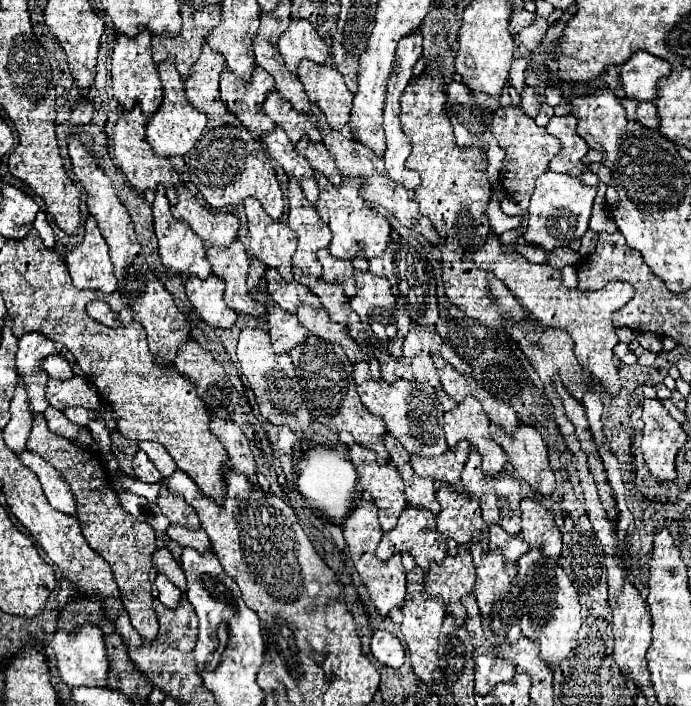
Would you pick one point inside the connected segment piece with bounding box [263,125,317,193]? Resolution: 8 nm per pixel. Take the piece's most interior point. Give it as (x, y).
(280, 147)

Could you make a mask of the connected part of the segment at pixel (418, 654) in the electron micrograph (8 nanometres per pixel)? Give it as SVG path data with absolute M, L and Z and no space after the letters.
M411 553L403 555L403 567L407 573L407 595L405 595L405 605L403 605L403 623L401 623L401 633L407 641L407 649L409 649L409 659L413 665L415 675L427 683L433 685L437 681L437 669L439 667L439 657L437 657L437 643L439 643L439 629L445 617L445 609L443 609L443 599L441 597L433 597L427 595L423 589L425 583L425 573L423 569L419 569L415 565L415 559L411 557Z

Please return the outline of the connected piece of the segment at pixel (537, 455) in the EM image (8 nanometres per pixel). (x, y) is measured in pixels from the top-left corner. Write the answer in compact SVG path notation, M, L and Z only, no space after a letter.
M491 423L491 437L503 447L513 465L513 475L525 479L541 493L551 493L556 479L547 461L547 445L533 425L519 423L515 433L503 433L499 425Z

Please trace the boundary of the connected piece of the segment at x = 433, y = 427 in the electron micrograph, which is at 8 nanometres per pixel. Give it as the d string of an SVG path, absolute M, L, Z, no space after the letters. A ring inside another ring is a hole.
M365 361L353 365L353 377L357 381L357 393L363 405L373 415L383 417L387 431L395 435L411 455L439 457L445 453L447 443L443 437L443 409L441 403L437 401L435 389L429 383L417 383L415 379L397 379L393 383L387 383L385 379L373 381ZM399 431L409 431L409 433L399 433Z

